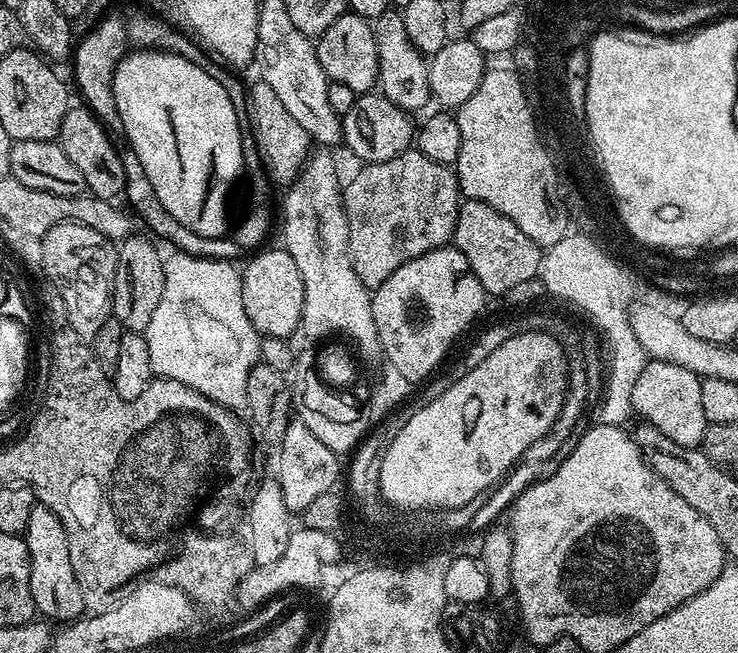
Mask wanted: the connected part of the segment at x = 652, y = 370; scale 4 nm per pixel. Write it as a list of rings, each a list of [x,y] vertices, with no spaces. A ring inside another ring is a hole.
[[[649,359],[642,370],[642,374],[635,383],[632,407],[635,415],[643,423],[654,426],[654,430],[662,430],[670,442],[674,442],[683,448],[700,448],[704,435],[709,426],[706,414],[702,410],[702,386],[700,385],[701,377],[682,366],[674,366],[674,362],[662,362],[661,360]]]

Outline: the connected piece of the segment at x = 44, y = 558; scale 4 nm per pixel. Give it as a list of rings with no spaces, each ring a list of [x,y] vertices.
[[[37,502],[30,510],[30,522],[23,535],[30,554],[30,594],[34,594],[37,613],[49,621],[71,622],[85,615],[86,597],[82,586],[78,586],[78,578],[74,574],[74,566],[70,566],[70,546],[66,538],[66,530],[45,504]]]

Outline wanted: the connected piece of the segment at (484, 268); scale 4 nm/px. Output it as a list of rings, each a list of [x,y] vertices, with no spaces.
[[[465,199],[458,210],[454,247],[466,254],[466,262],[470,262],[470,270],[478,278],[489,297],[503,297],[505,293],[522,286],[524,282],[535,281],[540,276],[542,249],[534,243],[506,214],[498,214],[494,206],[486,206],[486,202]]]

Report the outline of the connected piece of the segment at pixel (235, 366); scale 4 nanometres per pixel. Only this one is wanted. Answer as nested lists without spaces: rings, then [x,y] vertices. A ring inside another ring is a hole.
[[[176,252],[163,259],[164,282],[161,301],[158,302],[150,324],[144,333],[150,351],[153,375],[161,379],[182,382],[212,401],[233,410],[246,402],[246,382],[250,370],[260,360],[260,341],[256,327],[250,322],[242,301],[241,271],[222,260],[200,258]]]

